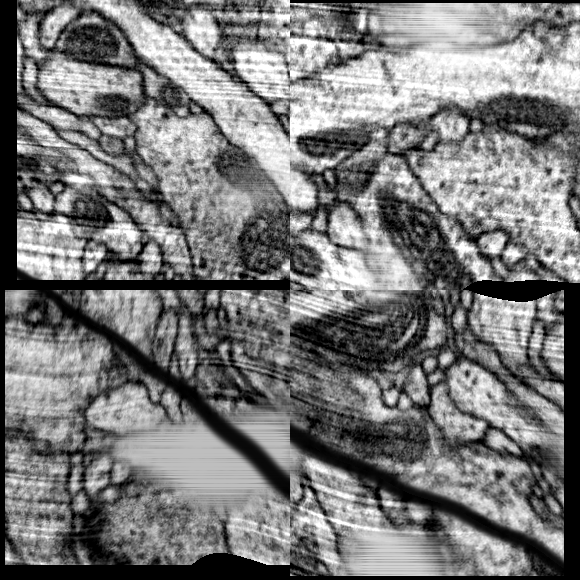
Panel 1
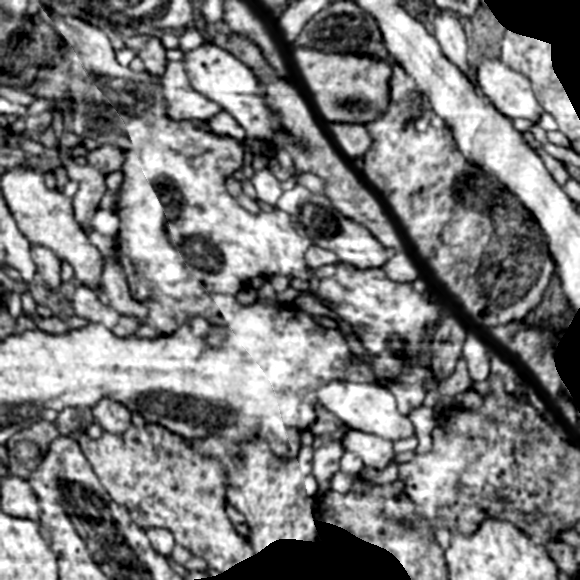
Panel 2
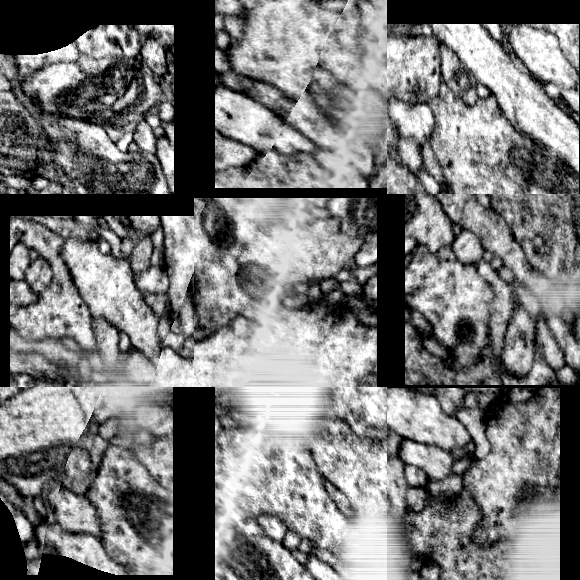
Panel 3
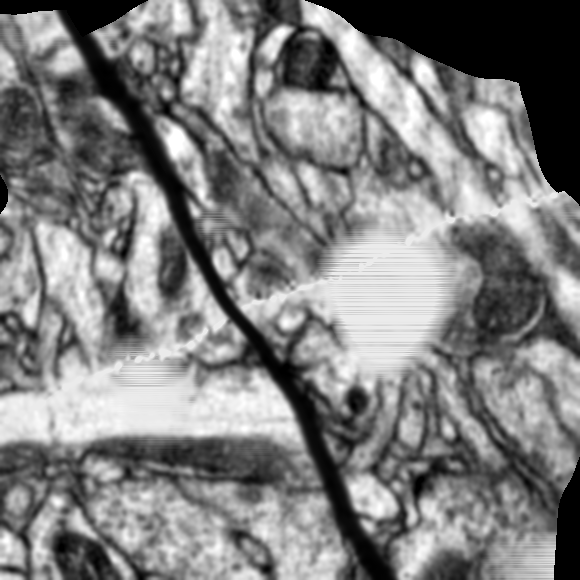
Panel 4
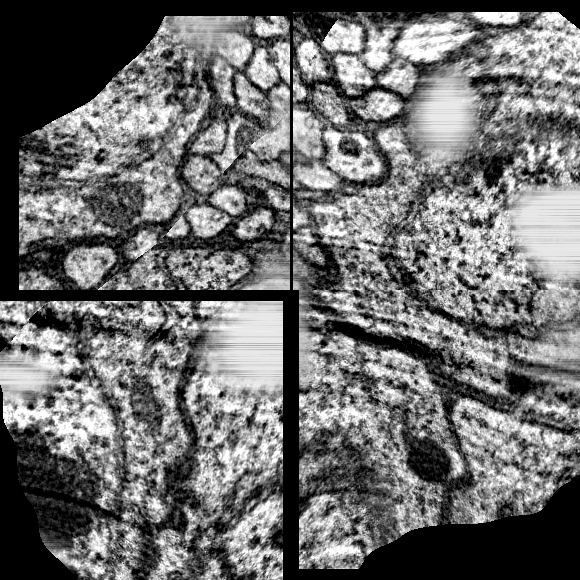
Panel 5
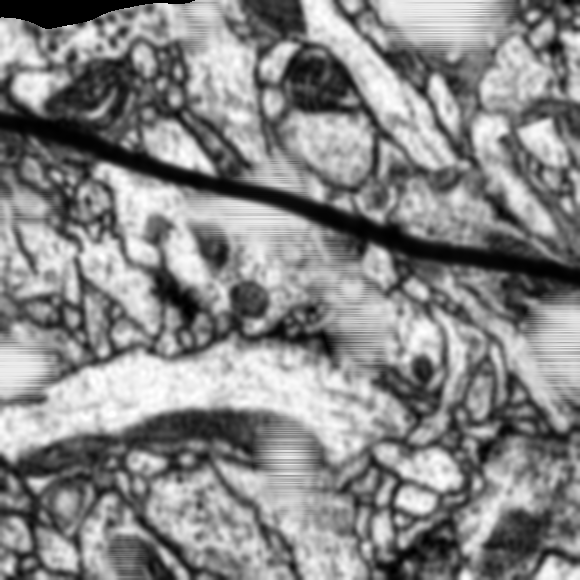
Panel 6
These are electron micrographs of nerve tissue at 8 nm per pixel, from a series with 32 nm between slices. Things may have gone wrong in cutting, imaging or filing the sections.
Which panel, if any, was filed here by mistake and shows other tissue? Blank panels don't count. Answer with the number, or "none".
5

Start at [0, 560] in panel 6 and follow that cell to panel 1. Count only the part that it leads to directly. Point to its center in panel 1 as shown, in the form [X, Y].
[298, 221]

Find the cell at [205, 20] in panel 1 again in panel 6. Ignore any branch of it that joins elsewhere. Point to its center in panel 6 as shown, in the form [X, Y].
[447, 108]

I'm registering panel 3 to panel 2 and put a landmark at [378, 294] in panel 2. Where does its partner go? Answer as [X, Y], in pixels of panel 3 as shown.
[449, 278]

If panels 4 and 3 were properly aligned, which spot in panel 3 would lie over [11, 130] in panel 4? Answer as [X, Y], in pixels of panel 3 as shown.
[10, 155]

